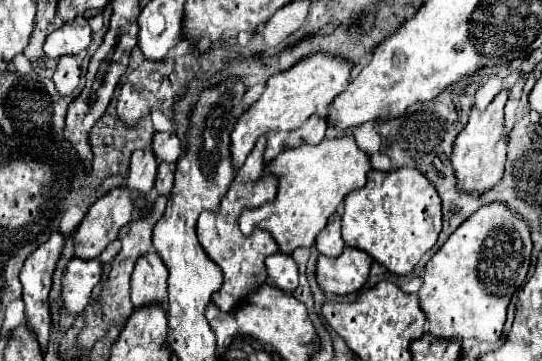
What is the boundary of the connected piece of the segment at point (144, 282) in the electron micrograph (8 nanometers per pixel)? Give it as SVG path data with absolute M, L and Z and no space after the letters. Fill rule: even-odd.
M156 252L144 254L132 272L132 304L138 308L148 302L164 302L166 306L166 278L168 272L162 258L158 258Z

